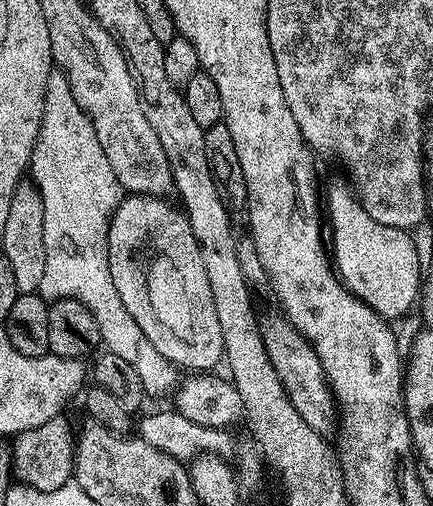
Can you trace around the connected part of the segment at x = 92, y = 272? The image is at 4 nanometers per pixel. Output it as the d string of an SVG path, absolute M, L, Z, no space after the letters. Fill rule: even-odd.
M54 70L47 78L45 113L41 119L39 138L33 147L33 157L29 160L29 172L31 173L32 183L37 185L37 193L41 195L41 201L43 202L43 246L47 246L47 263L43 270L43 282L41 283L39 294L46 302L52 302L54 300L78 300L79 302L83 302L83 306L87 306L87 310L91 310L95 322L99 322L101 338L107 351L111 354L119 354L119 358L131 362L131 366L135 366L135 374L139 374L139 378L146 386L151 386L152 395L154 392L155 395L161 396L164 392L171 391L173 388L173 379L176 378L178 369L164 351L159 350L155 346L151 346L151 342L145 337L141 327L135 322L135 318L131 318L131 314L127 314L127 306L123 306L123 300L119 298L119 290L115 290L115 282L111 278L109 247L107 246L109 219L112 218L113 211L115 211L118 204L120 204L123 199L123 189L119 181L115 178L115 170L111 170L111 162L107 162L107 154L103 154L103 146L99 146L99 138L95 138L95 126L91 126L91 118L87 118L87 114L81 109L79 102L75 102L75 98L71 94L71 86L67 82L65 73L60 70Z

